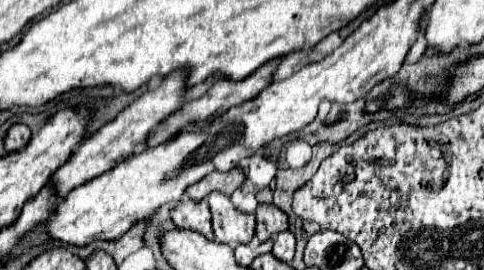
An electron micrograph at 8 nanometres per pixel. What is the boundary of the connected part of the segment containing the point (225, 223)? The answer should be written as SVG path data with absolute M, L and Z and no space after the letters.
M213 191L207 197L213 213L213 231L215 239L229 245L249 243L255 235L255 215L239 211L231 199L221 193Z

